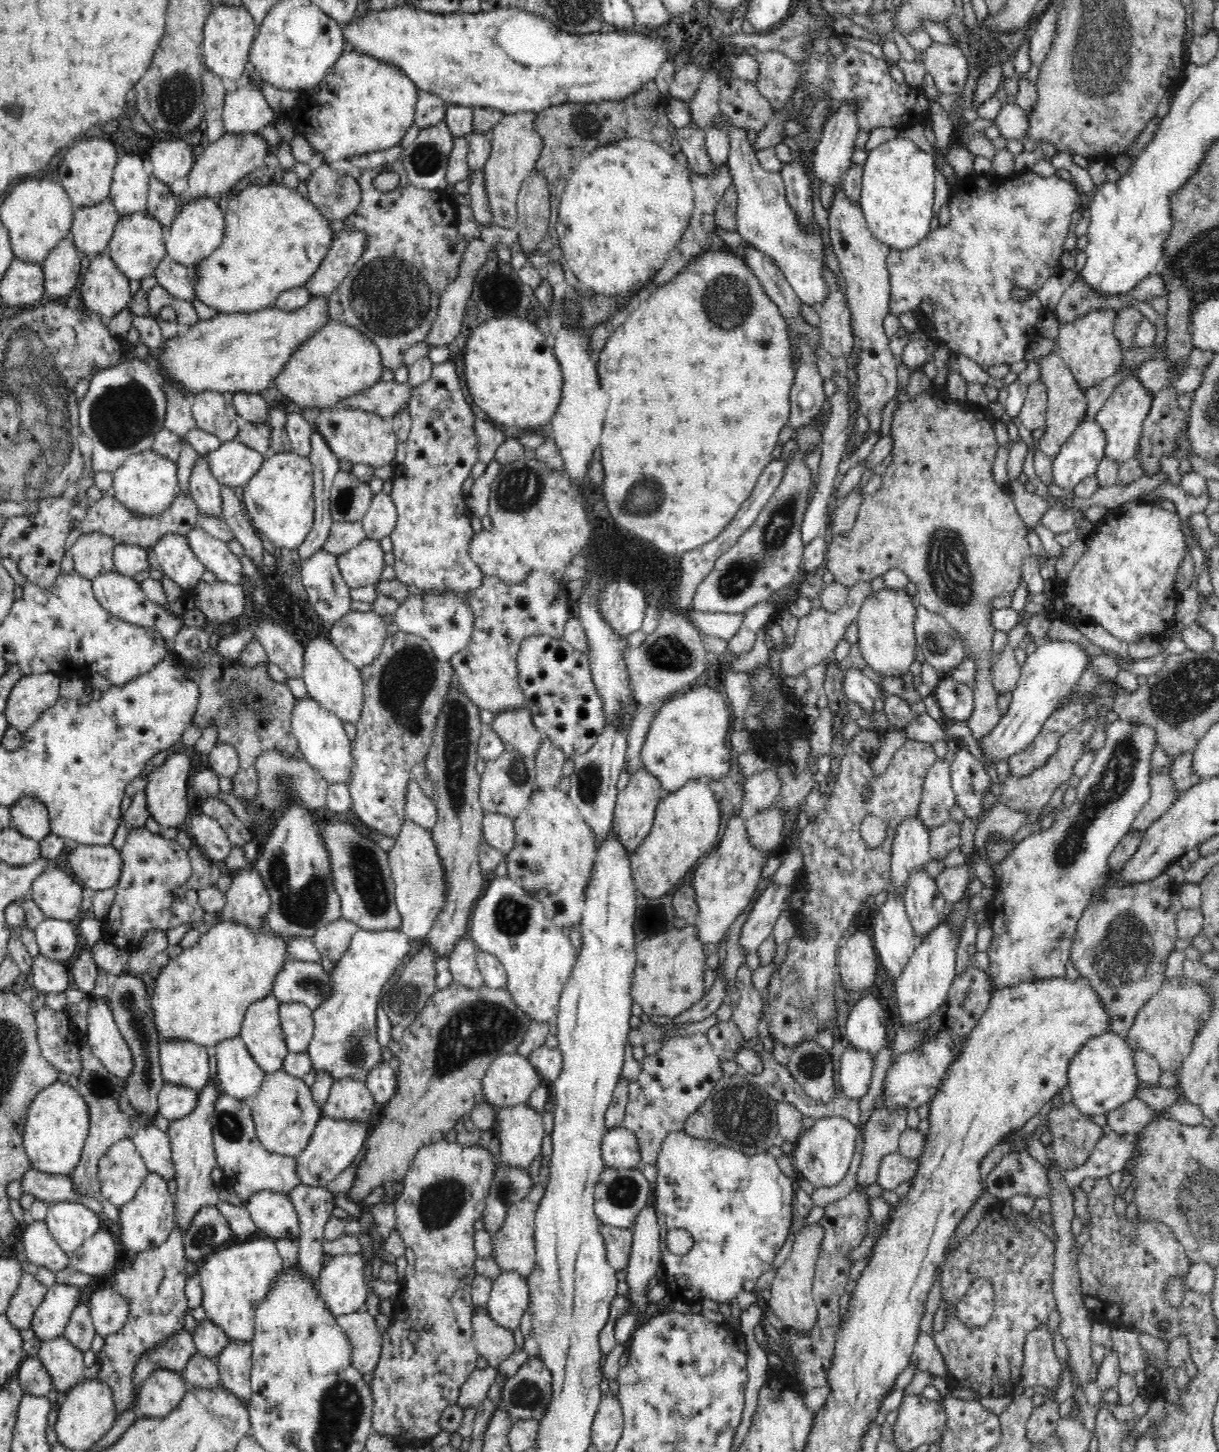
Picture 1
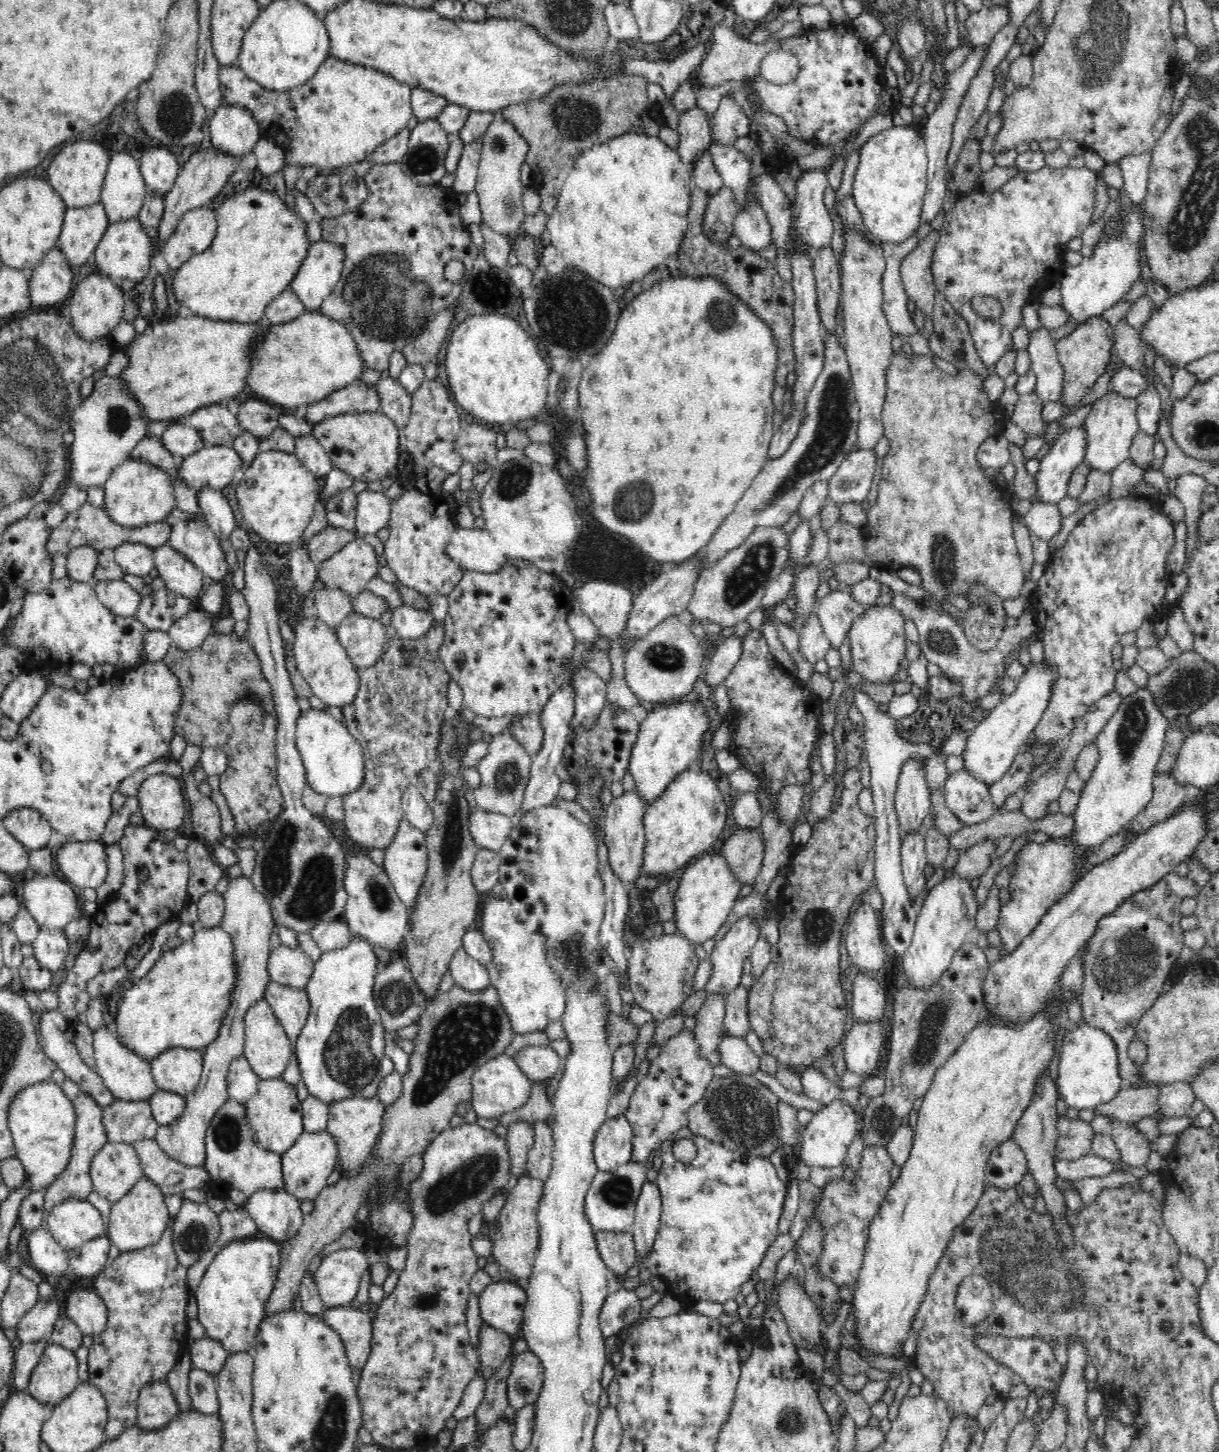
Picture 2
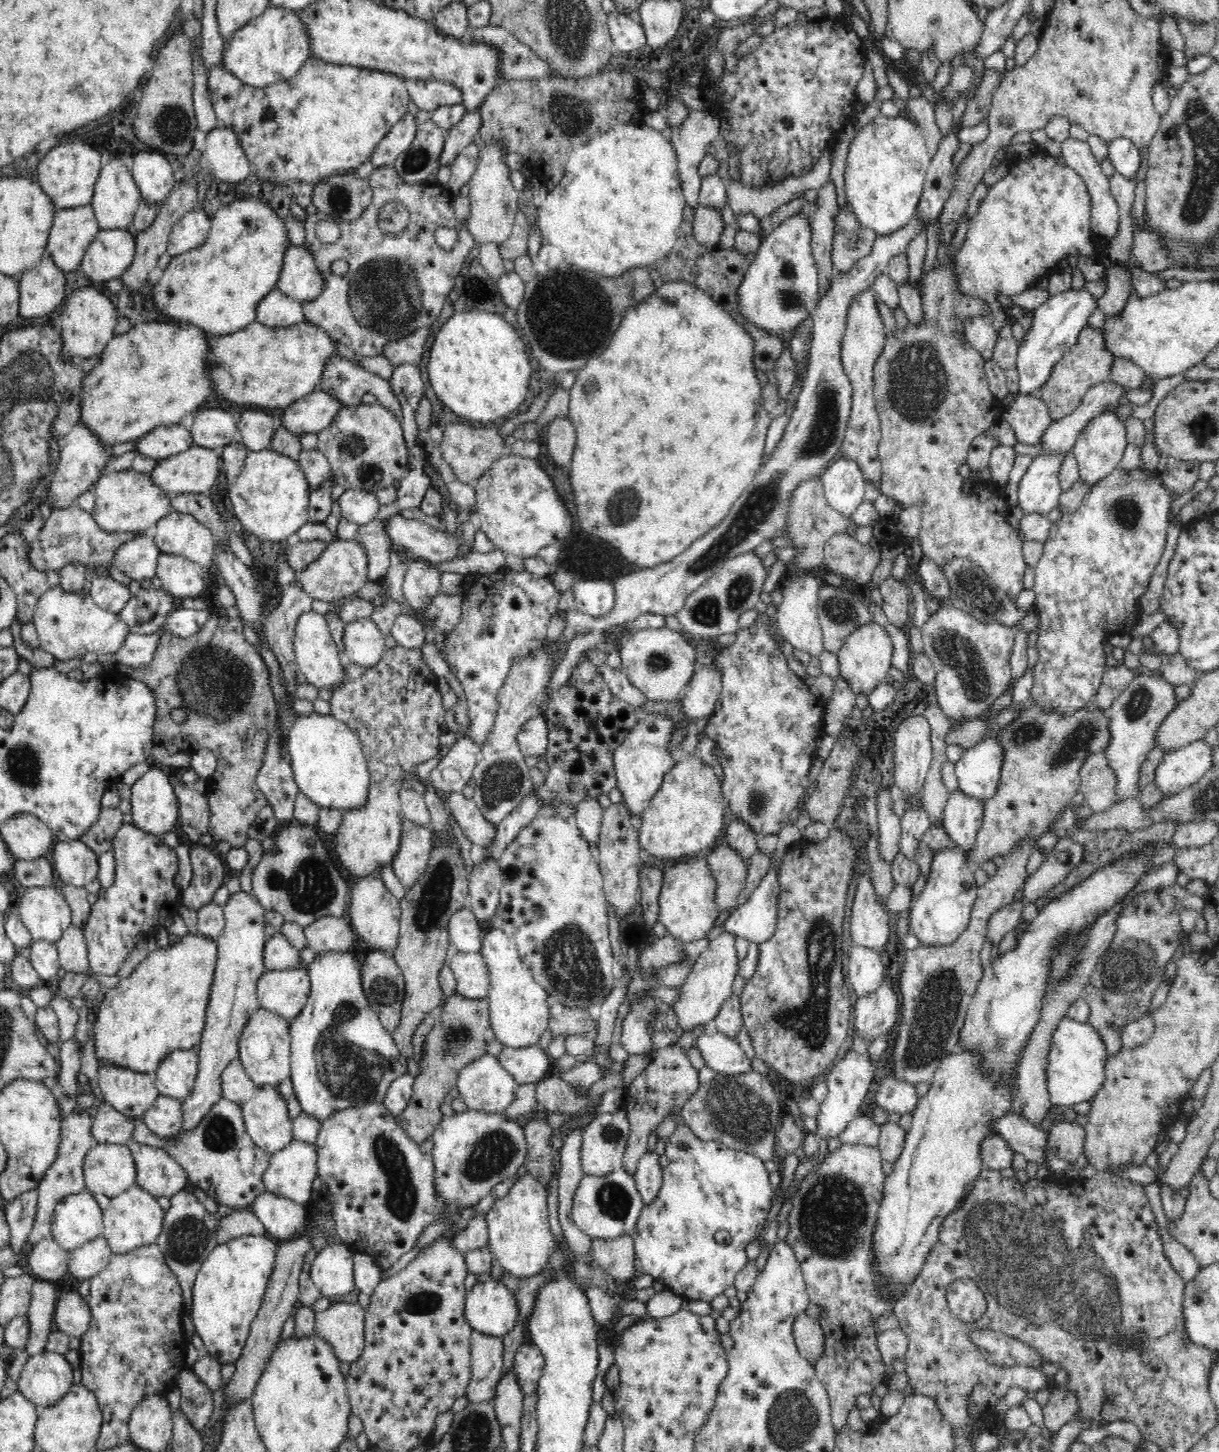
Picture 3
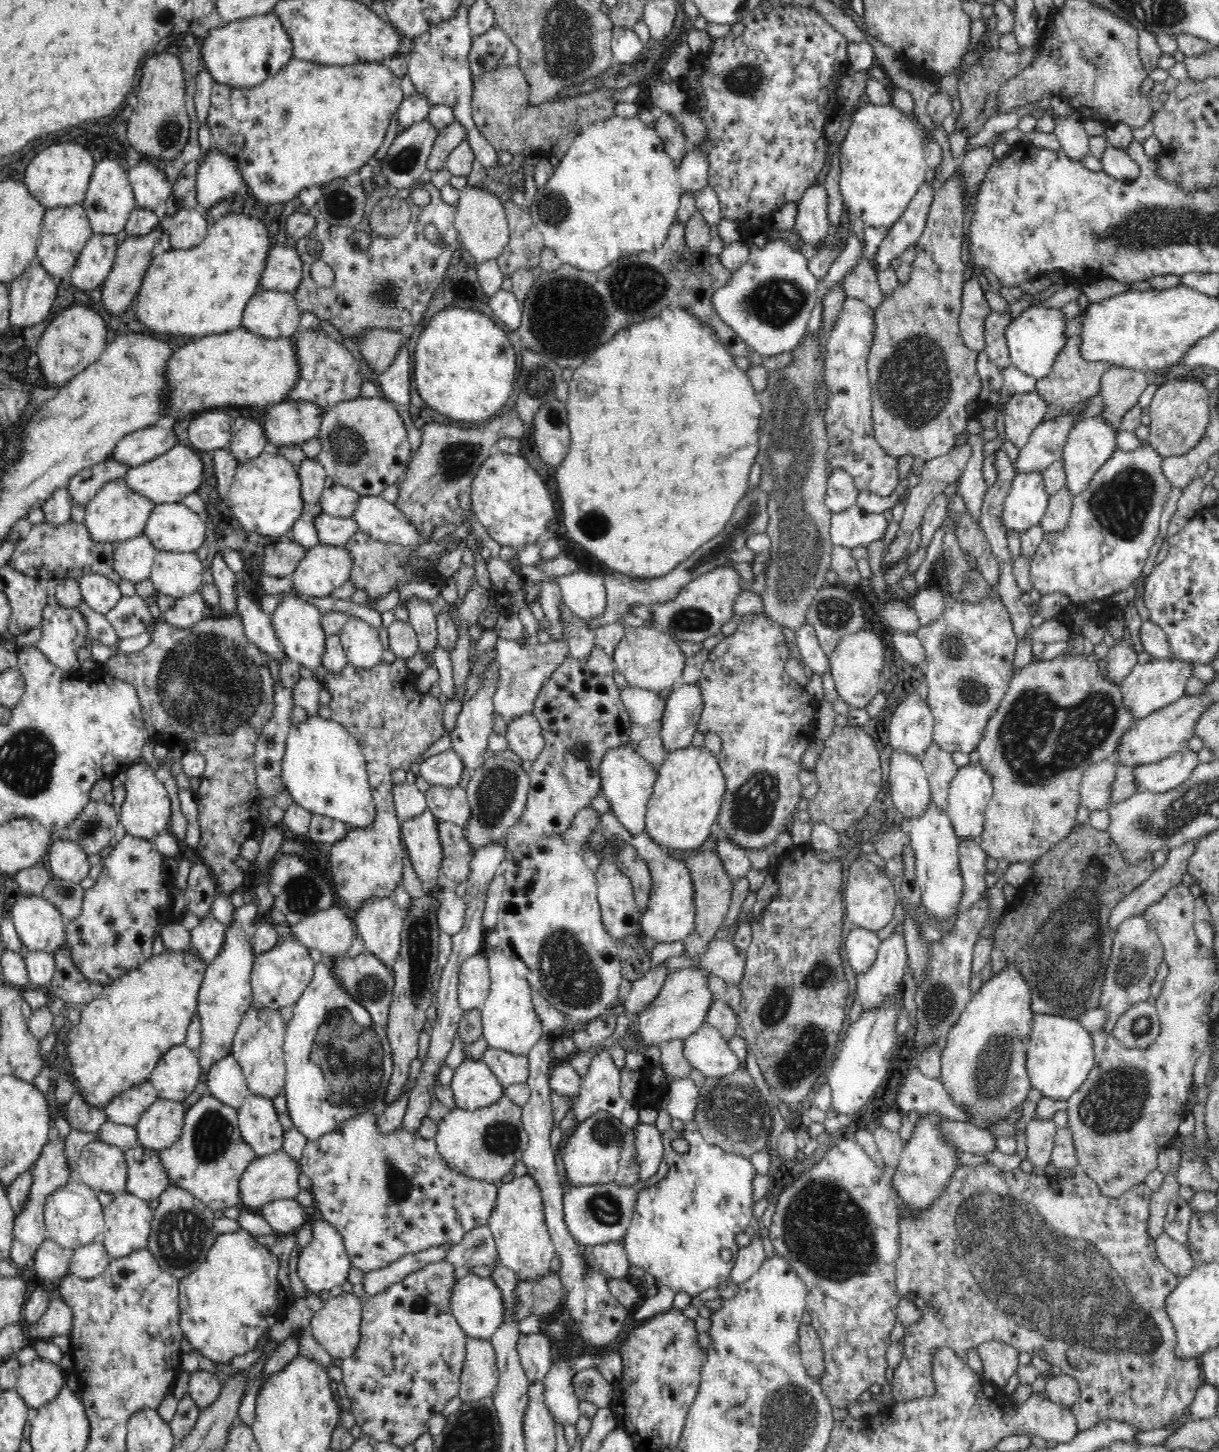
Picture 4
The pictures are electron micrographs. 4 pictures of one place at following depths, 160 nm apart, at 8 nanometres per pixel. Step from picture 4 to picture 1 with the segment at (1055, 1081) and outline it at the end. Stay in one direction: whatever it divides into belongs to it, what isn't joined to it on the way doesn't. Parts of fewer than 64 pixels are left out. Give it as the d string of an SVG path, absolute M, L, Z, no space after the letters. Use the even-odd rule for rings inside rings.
M1106 1032L1106 1034L1098 1034L1088 1039L1078 1053L1070 1060L1070 1066L1067 1070L1067 1084L1072 1094L1072 1104L1087 1117L1105 1116L1109 1112L1120 1108L1136 1097L1136 1088L1138 1088L1139 1078L1134 1067L1133 1048L1126 1044L1124 1036L1118 1033Z

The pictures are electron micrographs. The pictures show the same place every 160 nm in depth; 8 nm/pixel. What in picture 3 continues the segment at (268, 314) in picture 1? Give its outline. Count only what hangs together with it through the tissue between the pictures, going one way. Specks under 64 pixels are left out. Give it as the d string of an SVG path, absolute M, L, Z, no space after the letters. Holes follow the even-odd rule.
M142 323L134 325L128 329L124 334L114 335L112 340L104 347L98 358L98 364L94 366L94 370L90 370L83 376L84 386L80 390L81 402L81 417L82 422L86 425L86 429L90 429L91 434L95 434L95 438L99 438L101 444L106 447L113 447L114 445L124 444L124 442L132 442L145 436L147 432L154 430L160 426L175 425L186 416L186 414L195 414L200 406L210 398L210 377L206 374L206 354L210 354L210 345L208 345L208 335L198 329L196 325L176 325L173 323Z

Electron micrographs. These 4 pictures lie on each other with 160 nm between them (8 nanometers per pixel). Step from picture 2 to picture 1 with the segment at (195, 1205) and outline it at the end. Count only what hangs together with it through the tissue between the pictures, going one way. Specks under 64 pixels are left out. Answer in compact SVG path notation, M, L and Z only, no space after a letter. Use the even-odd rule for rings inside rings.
M217 1205L202 1206L183 1233L187 1261L197 1263L219 1251L232 1238L232 1229Z

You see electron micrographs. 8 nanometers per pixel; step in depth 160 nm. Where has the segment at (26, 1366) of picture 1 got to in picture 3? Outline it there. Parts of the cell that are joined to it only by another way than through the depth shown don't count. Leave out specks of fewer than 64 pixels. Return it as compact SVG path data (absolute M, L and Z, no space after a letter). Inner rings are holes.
M36 1280L31 1290L28 1306L28 1340L25 1346L29 1356L44 1352L50 1333L54 1330L53 1319L56 1308L56 1283Z

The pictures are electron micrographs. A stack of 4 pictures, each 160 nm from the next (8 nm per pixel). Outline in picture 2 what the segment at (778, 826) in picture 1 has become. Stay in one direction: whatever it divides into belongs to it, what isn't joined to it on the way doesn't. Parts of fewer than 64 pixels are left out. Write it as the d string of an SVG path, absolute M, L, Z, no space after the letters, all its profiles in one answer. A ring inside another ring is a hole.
M738 828L724 841L719 854L742 886L754 883L764 858L762 831Z

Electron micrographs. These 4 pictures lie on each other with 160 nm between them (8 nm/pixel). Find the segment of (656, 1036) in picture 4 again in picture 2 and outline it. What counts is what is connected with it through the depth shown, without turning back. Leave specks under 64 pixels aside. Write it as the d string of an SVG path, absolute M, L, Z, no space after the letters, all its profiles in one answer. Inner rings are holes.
M742 917L731 924L730 930L718 941L708 958L711 962L711 977L704 989L706 992L730 992L740 984L744 960L758 938L757 922Z

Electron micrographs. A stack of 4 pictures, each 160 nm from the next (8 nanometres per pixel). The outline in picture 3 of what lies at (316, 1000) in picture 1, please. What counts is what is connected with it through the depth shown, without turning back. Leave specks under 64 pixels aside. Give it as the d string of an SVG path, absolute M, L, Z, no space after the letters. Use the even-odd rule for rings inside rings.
M281 932L265 940L263 957L267 970L290 970L302 964L300 951Z

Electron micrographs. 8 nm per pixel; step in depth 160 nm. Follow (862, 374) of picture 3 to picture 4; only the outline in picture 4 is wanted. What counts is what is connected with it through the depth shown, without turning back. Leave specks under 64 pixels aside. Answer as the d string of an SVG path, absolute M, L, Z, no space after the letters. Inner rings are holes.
M846 298L846 300L842 302L842 310L840 310L840 314L838 314L836 324L834 324L834 328L830 330L826 338L826 354L823 356L823 365L825 366L823 382L826 383L826 393L828 393L828 398L826 398L826 411L824 412L827 439L829 442L826 458L830 470L844 469L850 474L850 477L854 479L854 485L856 485L858 492L874 493L883 497L888 497L896 490L896 486L898 486L898 482L900 482L900 476L898 476L898 458L893 458L893 456L885 454L885 450L878 444L874 433L873 416L871 415L873 409L873 395L871 394L871 384L867 369L871 342L874 342L874 317L872 316L874 316L874 309L870 308L864 301L856 298Z

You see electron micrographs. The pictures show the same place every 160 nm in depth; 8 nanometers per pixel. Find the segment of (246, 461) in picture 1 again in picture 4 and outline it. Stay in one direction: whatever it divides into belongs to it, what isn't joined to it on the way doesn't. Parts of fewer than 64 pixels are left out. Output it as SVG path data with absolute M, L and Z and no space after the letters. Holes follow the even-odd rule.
M176 445L164 454L151 459L150 462L128 468L121 480L126 481L126 485L135 493L154 501L156 504L179 502L184 496L196 493L198 486L202 484L204 470L200 457L201 455L194 448Z

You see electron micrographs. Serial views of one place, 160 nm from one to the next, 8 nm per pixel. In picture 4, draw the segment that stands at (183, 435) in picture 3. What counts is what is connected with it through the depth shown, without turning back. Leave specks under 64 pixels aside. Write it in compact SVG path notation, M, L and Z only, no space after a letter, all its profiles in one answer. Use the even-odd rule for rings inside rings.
M156 425L132 433L118 442L110 456L131 467L150 462L156 456L174 448L179 442L172 429Z

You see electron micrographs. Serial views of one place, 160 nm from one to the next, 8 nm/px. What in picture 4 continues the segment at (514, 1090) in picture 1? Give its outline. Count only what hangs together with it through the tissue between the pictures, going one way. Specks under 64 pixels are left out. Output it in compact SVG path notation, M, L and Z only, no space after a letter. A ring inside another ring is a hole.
M464 1059L451 1080L456 1108L478 1110L498 1102L505 1088L482 1060Z

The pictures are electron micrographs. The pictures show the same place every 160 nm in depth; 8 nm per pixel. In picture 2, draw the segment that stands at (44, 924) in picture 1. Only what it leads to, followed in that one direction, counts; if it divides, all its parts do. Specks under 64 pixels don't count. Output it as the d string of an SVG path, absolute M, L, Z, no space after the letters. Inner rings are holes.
M39 929L37 937L31 942L33 954L40 964L48 971L60 975L63 970L63 963L68 954L68 938L64 930Z

